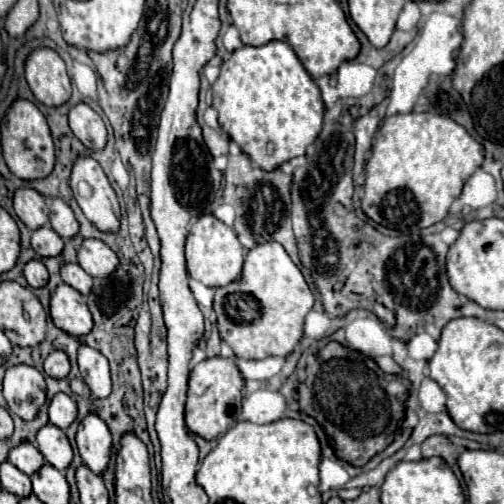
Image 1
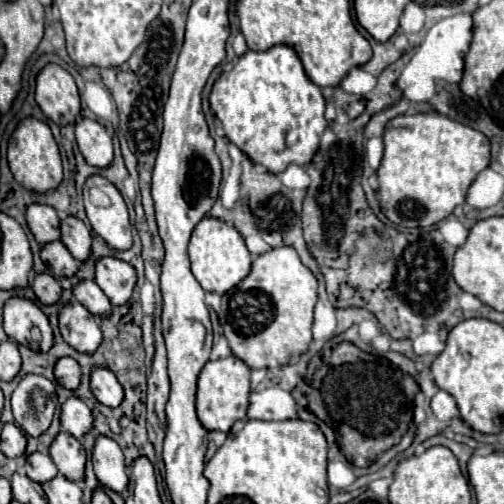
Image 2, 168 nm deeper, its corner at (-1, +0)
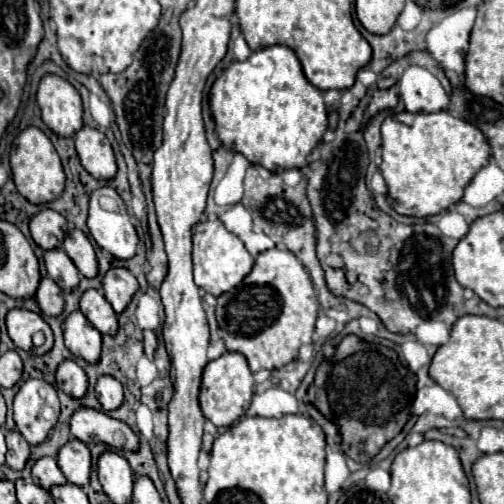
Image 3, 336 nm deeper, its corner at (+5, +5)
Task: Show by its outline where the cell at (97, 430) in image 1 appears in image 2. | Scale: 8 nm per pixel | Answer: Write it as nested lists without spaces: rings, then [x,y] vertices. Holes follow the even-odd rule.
[[[98,435],[92,449],[92,467],[100,485],[122,493],[128,485],[124,455],[118,443],[106,435]]]

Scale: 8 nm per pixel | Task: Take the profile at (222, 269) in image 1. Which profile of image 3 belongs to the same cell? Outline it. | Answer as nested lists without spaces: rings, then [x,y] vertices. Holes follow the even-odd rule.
[[[218,218],[202,220],[194,226],[194,282],[204,288],[212,296],[220,296],[232,288],[236,288],[252,270],[254,258],[246,250],[240,238],[224,228]]]

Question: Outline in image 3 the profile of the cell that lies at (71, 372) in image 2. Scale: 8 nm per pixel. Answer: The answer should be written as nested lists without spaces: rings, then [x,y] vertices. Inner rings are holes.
[[[64,360],[58,366],[56,382],[58,382],[58,388],[72,398],[84,398],[88,390],[88,376],[74,360]]]

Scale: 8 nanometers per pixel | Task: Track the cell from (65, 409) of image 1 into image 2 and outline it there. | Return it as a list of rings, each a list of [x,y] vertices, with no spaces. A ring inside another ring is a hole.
[[[70,397],[60,409],[60,423],[68,433],[80,439],[92,427],[92,411],[78,397]]]

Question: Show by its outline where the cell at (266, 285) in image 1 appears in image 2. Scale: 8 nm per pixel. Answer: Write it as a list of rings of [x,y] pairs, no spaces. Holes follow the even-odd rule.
[[[274,247],[252,261],[252,269],[234,289],[222,295],[222,309],[218,313],[224,329],[224,337],[230,343],[232,353],[242,359],[250,369],[280,367],[288,363],[290,355],[300,355],[312,341],[312,311],[316,305],[316,277],[302,265],[298,253],[292,247]]]

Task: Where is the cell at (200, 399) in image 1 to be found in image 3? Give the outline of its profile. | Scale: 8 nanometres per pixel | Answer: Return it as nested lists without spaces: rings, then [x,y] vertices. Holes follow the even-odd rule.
[[[226,352],[218,360],[208,362],[208,366],[204,368],[202,388],[200,388],[200,408],[202,408],[202,414],[212,424],[216,424],[216,426],[234,424],[240,416],[246,414],[252,394],[254,394],[254,378],[252,378],[252,370],[242,354]]]

